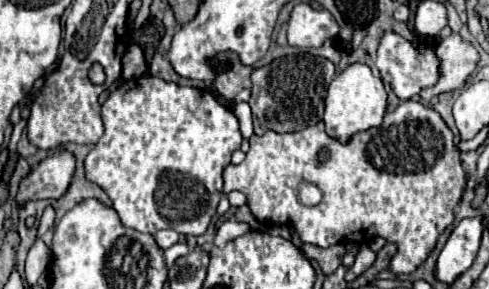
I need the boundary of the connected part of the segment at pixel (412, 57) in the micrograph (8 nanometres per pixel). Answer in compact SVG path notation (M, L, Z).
M386 33L380 41L376 67L382 75L382 81L388 83L392 87L394 95L402 101L412 99L414 95L418 95L422 87L430 87L432 83L436 83L436 67L438 65L440 65L440 61L436 59L434 51L426 45L412 43L412 41L400 37L396 33Z

